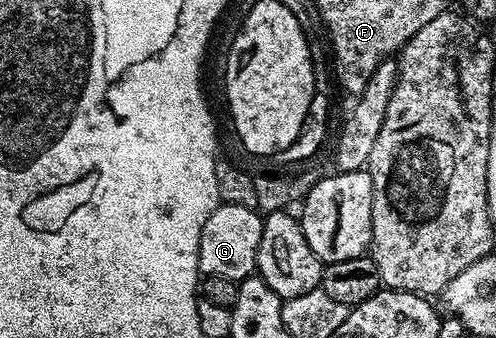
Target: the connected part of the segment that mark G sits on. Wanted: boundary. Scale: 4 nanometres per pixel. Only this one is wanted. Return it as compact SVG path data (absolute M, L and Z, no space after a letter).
M220 203L216 211L208 215L204 231L200 231L199 270L205 275L220 275L236 282L255 276L263 220L263 214L257 208Z

